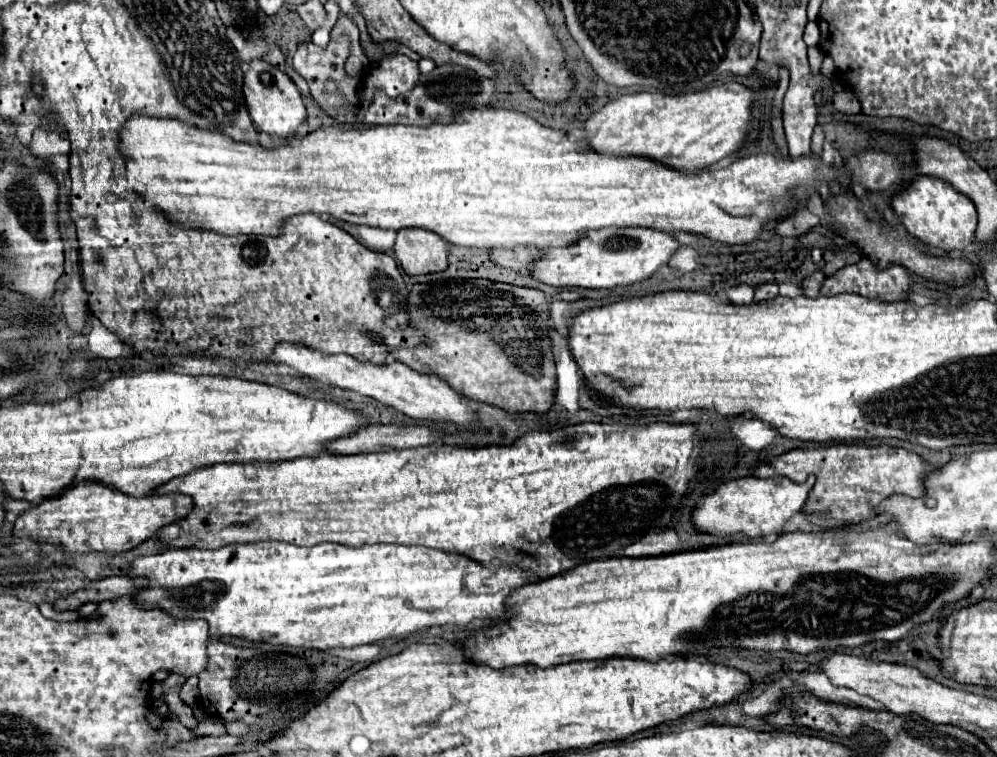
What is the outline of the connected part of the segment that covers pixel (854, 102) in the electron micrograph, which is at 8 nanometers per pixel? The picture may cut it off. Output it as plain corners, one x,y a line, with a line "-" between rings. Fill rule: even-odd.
851,92
835,93
832,98
832,103
838,112
847,114
858,114
861,112
860,102

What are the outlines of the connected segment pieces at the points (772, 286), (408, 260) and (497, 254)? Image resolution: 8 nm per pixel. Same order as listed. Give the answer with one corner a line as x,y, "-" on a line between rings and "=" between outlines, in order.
764,283
756,289
754,293
754,299
756,301
762,301
762,299
770,299
770,297
776,297
778,295
778,285
776,283
=
402,229
394,243
394,255
406,275
428,275
448,267
448,243
424,229
=
512,247
512,249
490,249
490,259
512,271
526,271
526,267
538,257
536,251
528,247

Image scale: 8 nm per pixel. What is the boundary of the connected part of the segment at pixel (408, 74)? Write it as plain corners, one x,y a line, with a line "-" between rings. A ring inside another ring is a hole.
402,55
396,57
384,57
384,61
372,65
366,71
366,91
364,91
364,101
368,103
376,91
384,91
388,97
402,95
410,91
418,77
418,63
416,61
402,61

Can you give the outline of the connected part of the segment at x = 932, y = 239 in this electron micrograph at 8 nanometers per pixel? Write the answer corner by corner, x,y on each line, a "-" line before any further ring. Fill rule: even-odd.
928,175
916,177
912,185
908,185
908,189
892,197
892,209
894,213
898,209
898,219
906,227
906,231
930,247
938,247
942,251
962,251
966,249
966,245
976,241
974,233
978,216
974,203
942,179
934,179

